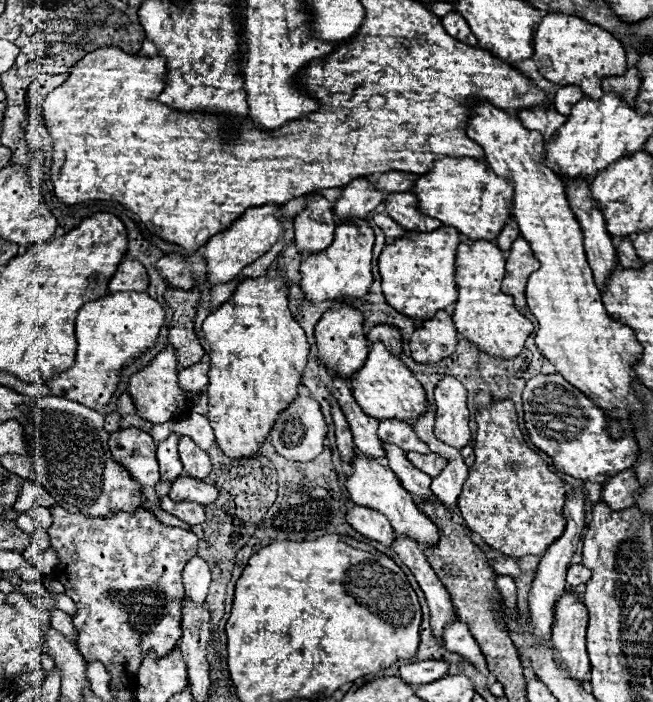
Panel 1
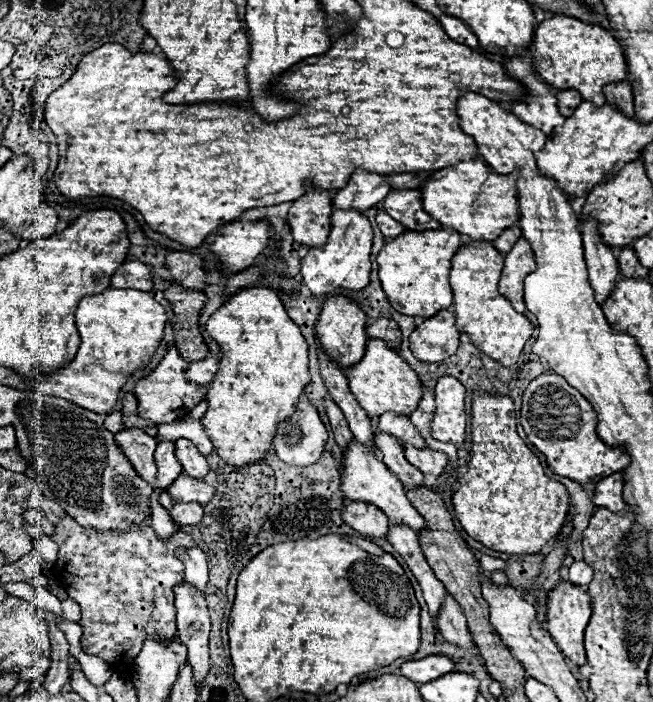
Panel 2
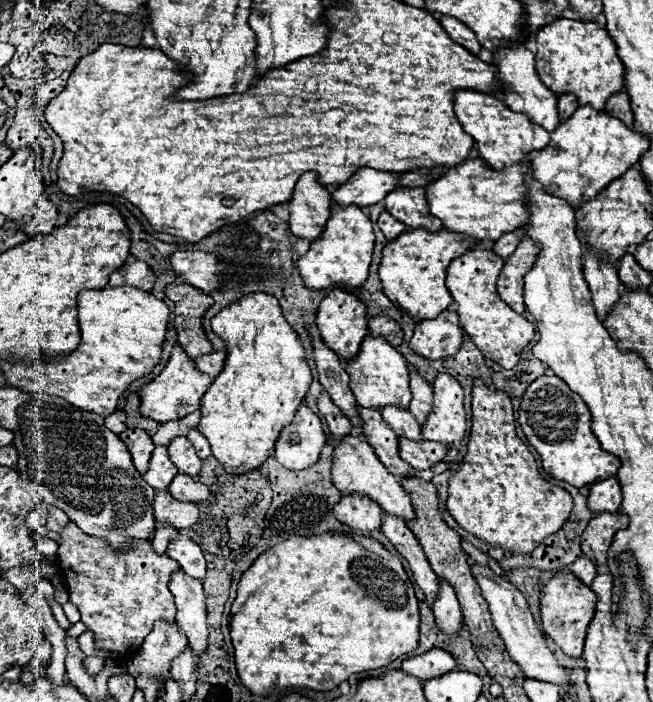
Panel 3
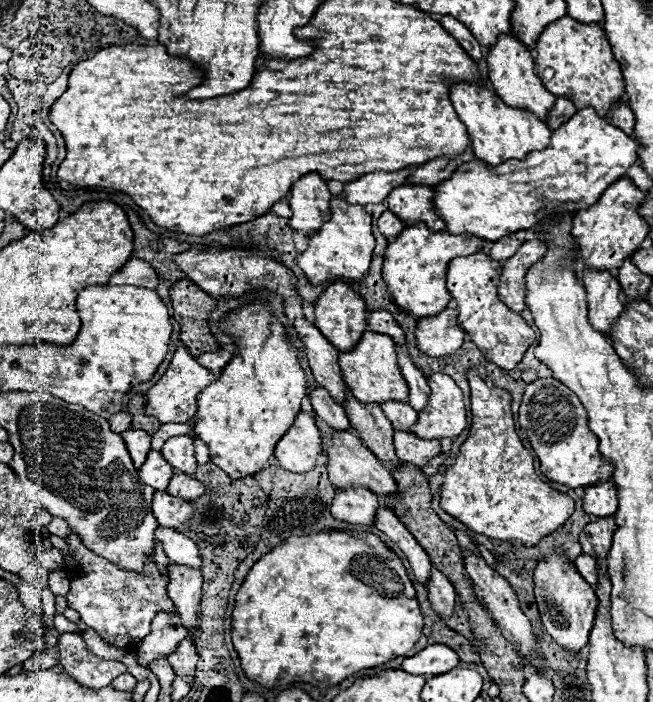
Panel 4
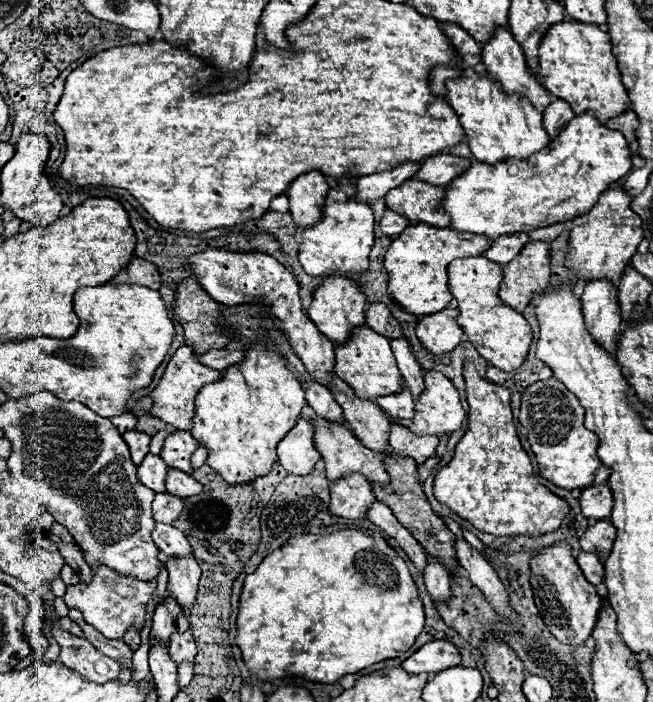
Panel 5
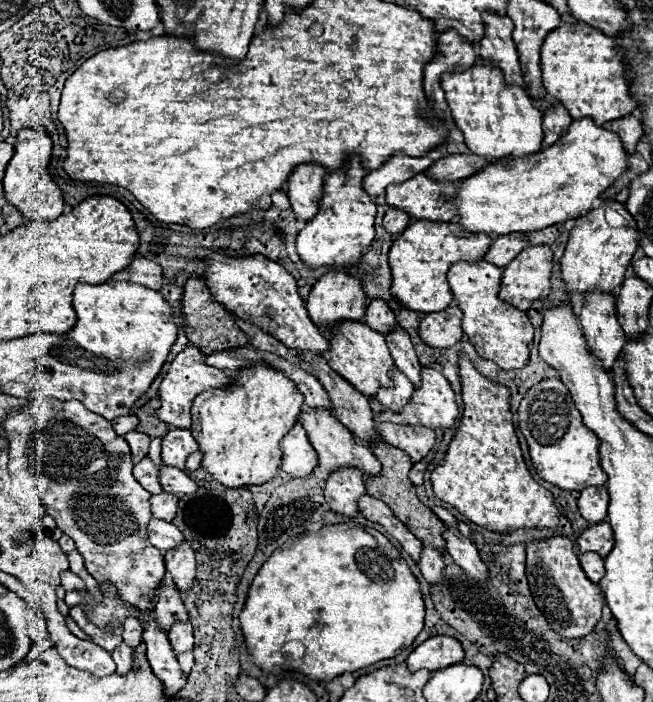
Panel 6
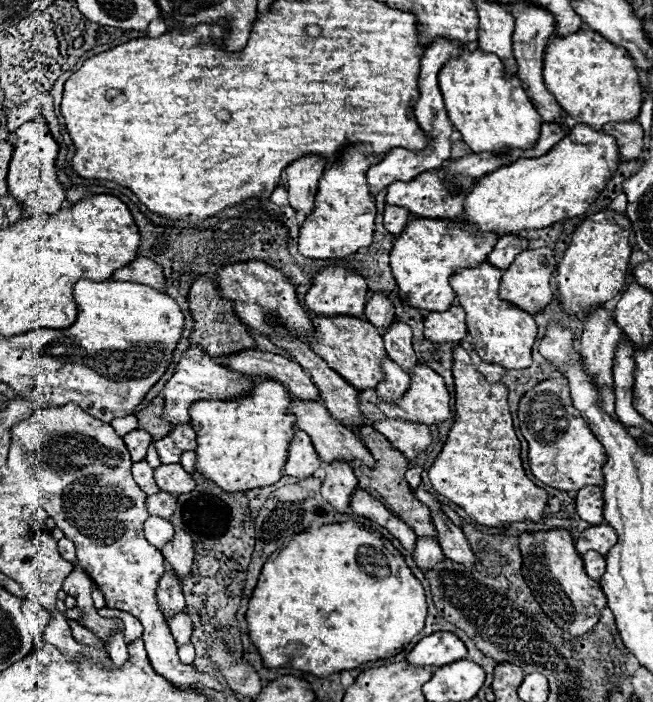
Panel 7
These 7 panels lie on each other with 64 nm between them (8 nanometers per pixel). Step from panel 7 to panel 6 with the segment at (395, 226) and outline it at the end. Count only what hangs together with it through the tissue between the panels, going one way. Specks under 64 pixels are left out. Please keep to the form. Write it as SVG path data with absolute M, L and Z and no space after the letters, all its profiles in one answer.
M388 208L386 216L382 220L384 230L388 230L390 234L402 234L402 230L408 228L408 224L410 224L408 214L402 210L396 210L396 208Z

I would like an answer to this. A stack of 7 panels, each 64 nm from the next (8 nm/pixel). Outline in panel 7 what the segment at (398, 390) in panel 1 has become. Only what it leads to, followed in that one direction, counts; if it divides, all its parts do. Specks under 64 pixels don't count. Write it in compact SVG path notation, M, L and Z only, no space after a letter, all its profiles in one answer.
M308 312L308 316L312 318L312 324L316 328L316 344L312 346L312 350L324 358L328 362L328 366L332 366L332 370L336 370L348 384L352 384L358 390L368 390L374 388L378 382L384 380L384 372L382 372L382 362L386 356L386 348L384 348L384 338L380 334L380 330L376 326L372 326L368 320L360 320L360 318L348 318L348 316L312 316Z

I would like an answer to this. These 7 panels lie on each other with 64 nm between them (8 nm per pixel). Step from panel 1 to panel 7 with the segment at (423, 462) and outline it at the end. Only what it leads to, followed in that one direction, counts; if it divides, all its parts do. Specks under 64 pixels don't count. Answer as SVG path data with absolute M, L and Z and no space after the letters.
M380 420L374 422L372 428L384 434L390 444L400 450L408 460L416 460L420 452L424 452L432 444L432 434L428 426L420 426L414 422L402 420Z

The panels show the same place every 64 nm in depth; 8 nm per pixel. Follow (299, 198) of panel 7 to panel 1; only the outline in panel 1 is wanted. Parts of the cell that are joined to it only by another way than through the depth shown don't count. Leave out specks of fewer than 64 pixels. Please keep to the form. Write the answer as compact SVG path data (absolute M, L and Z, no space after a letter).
M312 194L306 208L298 212L294 220L296 246L300 252L316 254L332 244L336 218L332 204L324 196Z

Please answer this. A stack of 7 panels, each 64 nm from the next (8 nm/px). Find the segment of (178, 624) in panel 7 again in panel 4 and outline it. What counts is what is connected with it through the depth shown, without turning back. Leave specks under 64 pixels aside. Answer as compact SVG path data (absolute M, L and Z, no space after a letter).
M190 638L182 640L180 646L176 648L176 652L172 656L166 658L172 668L174 668L174 674L176 676L182 676L188 680L188 684L194 682L194 670L196 670L196 660L198 660L198 654L196 654L196 646L192 644Z

